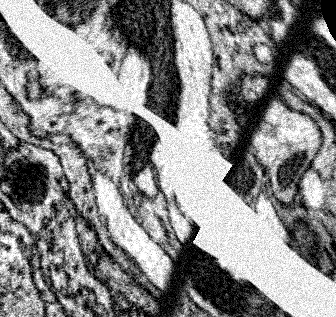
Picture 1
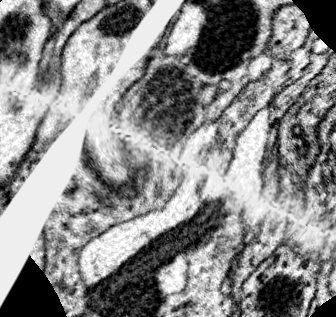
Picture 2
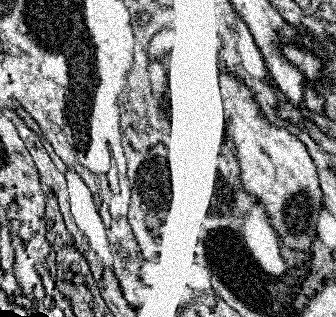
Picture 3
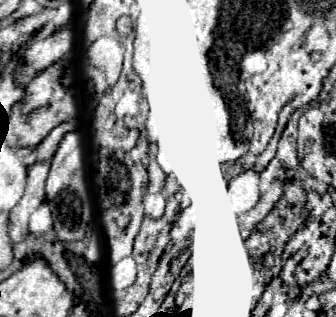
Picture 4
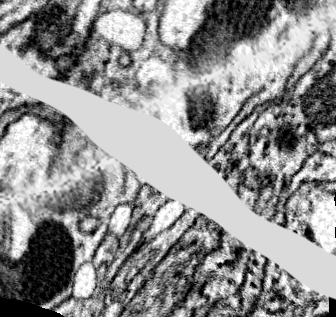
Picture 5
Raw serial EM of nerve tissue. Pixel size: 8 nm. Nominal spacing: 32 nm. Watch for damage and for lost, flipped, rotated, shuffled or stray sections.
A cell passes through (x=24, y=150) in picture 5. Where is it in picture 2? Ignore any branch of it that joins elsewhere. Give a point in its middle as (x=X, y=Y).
(x=98, y=54)

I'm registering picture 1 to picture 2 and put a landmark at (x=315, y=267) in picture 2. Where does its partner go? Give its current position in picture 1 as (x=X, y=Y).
(x=33, y=231)

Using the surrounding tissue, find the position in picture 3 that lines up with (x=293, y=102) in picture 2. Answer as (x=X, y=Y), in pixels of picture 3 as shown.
(x=102, y=291)

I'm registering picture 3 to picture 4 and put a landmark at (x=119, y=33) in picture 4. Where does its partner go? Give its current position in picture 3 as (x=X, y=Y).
(x=149, y=25)

